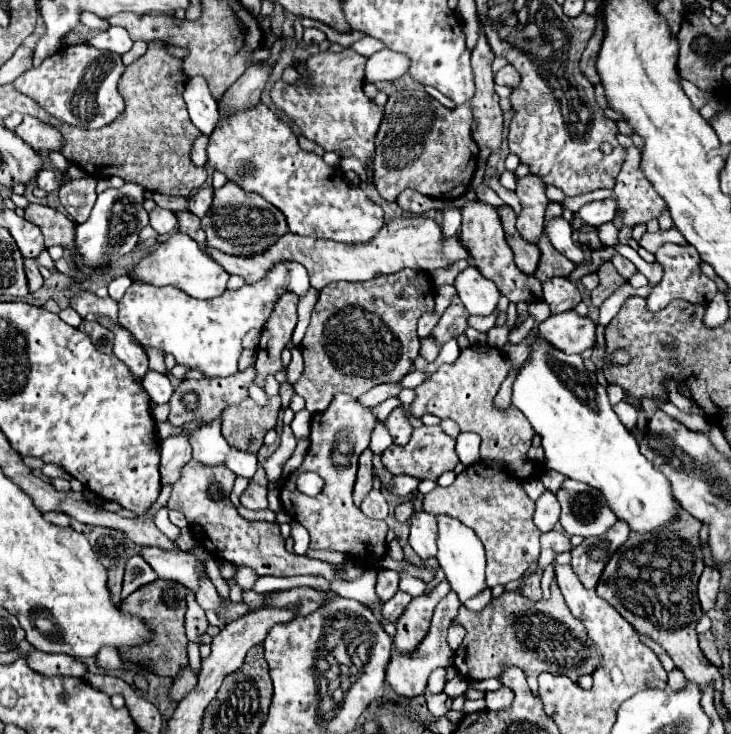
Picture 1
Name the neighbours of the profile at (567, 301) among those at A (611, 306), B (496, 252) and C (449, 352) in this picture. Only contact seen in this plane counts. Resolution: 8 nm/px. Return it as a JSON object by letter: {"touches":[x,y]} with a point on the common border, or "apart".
{"A":"apart","B":{"touches":[542,291]},"C":"apart"}

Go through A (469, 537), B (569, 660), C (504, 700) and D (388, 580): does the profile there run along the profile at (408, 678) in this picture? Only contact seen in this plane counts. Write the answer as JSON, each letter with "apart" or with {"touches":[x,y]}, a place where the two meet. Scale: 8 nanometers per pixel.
{"A":{"touches":[456,595]},"B":{"touches":[456,614]},"C":"apart","D":"apart"}

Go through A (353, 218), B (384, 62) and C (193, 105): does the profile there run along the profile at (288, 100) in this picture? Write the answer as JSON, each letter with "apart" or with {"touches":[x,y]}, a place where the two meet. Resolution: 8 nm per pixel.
{"A":{"touches":[286,120]},"B":{"touches":[364,69]},"C":"apart"}

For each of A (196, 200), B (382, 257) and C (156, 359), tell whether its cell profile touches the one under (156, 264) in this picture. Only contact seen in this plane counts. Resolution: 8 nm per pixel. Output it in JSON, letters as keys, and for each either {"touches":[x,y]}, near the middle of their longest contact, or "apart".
{"A":"apart","B":{"touches":[206,251]},"C":"apart"}

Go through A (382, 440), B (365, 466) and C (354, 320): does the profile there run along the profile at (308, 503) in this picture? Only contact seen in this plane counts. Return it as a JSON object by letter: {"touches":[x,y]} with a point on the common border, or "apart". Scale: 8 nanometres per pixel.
{"A":{"touches":[369,434]},"B":{"touches":[356,477]},"C":{"touches":[331,401]}}

